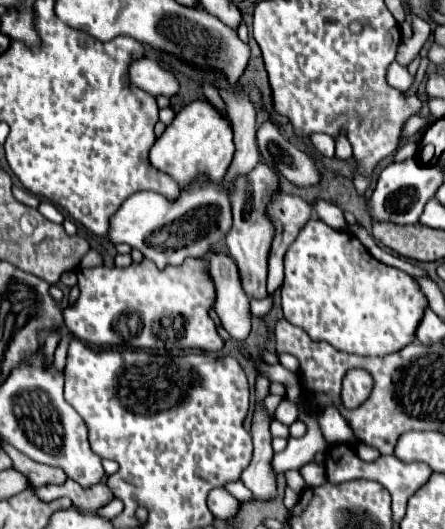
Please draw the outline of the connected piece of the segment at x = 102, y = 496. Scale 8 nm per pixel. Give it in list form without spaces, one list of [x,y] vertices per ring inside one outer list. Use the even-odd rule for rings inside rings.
[[[66,479],[62,485],[44,485],[44,487],[32,487],[32,483],[28,483],[28,487],[42,499],[42,501],[52,501],[58,497],[68,497],[74,507],[78,507],[84,513],[94,513],[98,507],[106,505],[114,495],[112,491],[106,487],[106,483],[98,483],[94,487],[82,489],[78,483]]]

